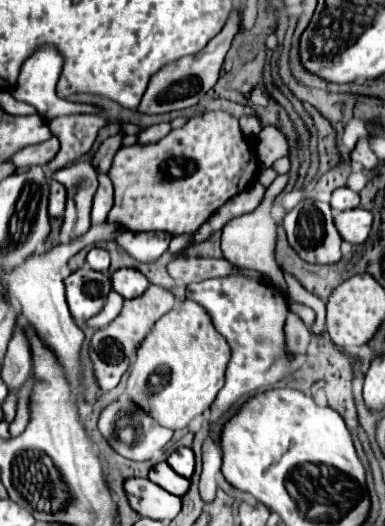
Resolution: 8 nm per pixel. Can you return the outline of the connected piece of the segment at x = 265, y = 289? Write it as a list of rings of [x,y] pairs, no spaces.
[[[242,276],[212,278],[190,284],[186,298],[200,304],[208,312],[214,328],[226,338],[232,350],[232,358],[226,368],[226,384],[210,408],[210,424],[216,424],[228,412],[228,408],[246,398],[248,392],[268,388],[292,370],[292,360],[284,350],[284,320],[288,306],[286,298],[274,286]]]

